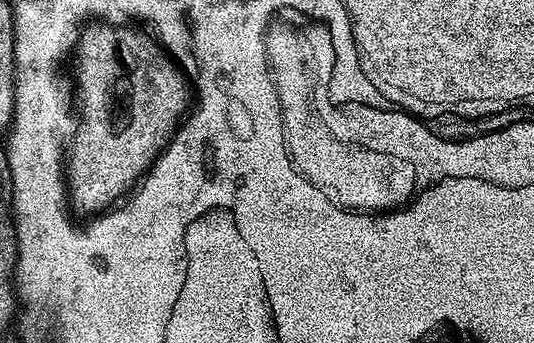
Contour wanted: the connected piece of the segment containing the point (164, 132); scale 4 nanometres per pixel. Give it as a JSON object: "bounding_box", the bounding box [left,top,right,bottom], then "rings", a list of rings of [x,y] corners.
{"bounding_box":[67,25,191,212],"rings":[[[93,25],[97,26],[84,27],[75,45],[77,106],[81,109],[81,119],[78,122],[76,119],[73,139],[71,134],[67,142],[67,202],[74,211],[105,212],[118,201],[117,194],[128,195],[134,189],[135,180],[165,151],[167,140],[173,137],[183,115],[190,109],[191,82],[181,66],[175,64],[156,41],[149,42],[147,35],[140,34],[136,25]]]}

